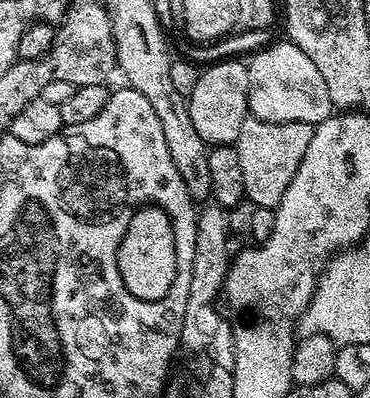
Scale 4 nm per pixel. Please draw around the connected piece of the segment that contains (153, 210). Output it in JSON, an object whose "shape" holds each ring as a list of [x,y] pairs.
{"shape":[[[141,206],[130,221],[126,235],[118,239],[119,273],[125,292],[136,299],[158,299],[174,283],[176,243],[169,216],[156,206]]]}

